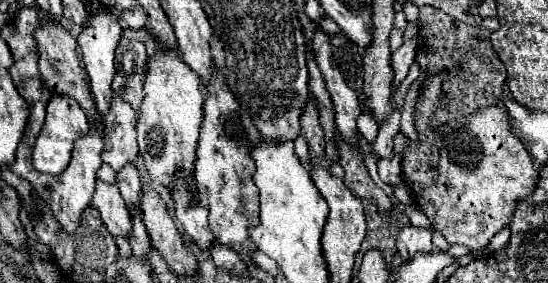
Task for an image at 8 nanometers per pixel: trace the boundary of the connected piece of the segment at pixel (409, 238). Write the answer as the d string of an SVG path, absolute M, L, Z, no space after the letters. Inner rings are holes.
M400 228L400 234L396 238L398 254L402 256L402 262L408 262L416 252L430 252L432 250L432 230L430 228Z

